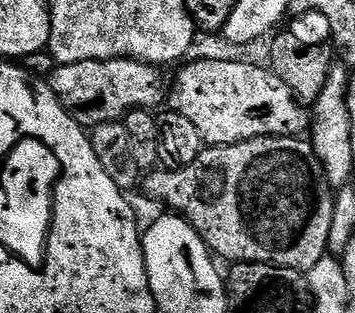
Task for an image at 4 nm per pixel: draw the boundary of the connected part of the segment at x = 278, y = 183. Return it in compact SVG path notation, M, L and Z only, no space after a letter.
M298 136L293 138L249 138L243 142L228 144L227 146L206 146L200 152L200 156L196 156L196 160L192 160L192 164L177 168L155 168L149 171L144 178L146 194L150 198L155 198L158 202L163 202L166 206L171 206L174 209L171 211L175 215L185 218L219 259L227 258L227 263L267 262L273 266L287 266L293 270L308 272L316 264L320 264L322 258L327 257L330 248L330 233L334 227L336 194L331 187L330 181L326 179L322 161L314 154L313 145L306 140L301 142L302 140Z

